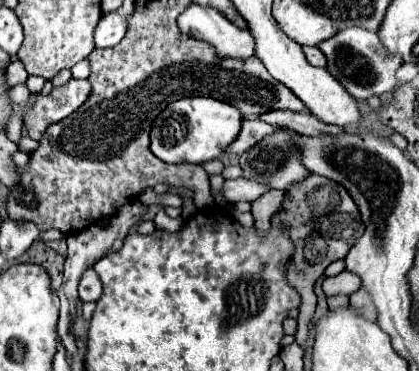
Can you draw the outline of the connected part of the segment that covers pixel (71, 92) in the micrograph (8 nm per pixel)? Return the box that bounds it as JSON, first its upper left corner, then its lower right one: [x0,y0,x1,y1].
[24,79,90,139]

